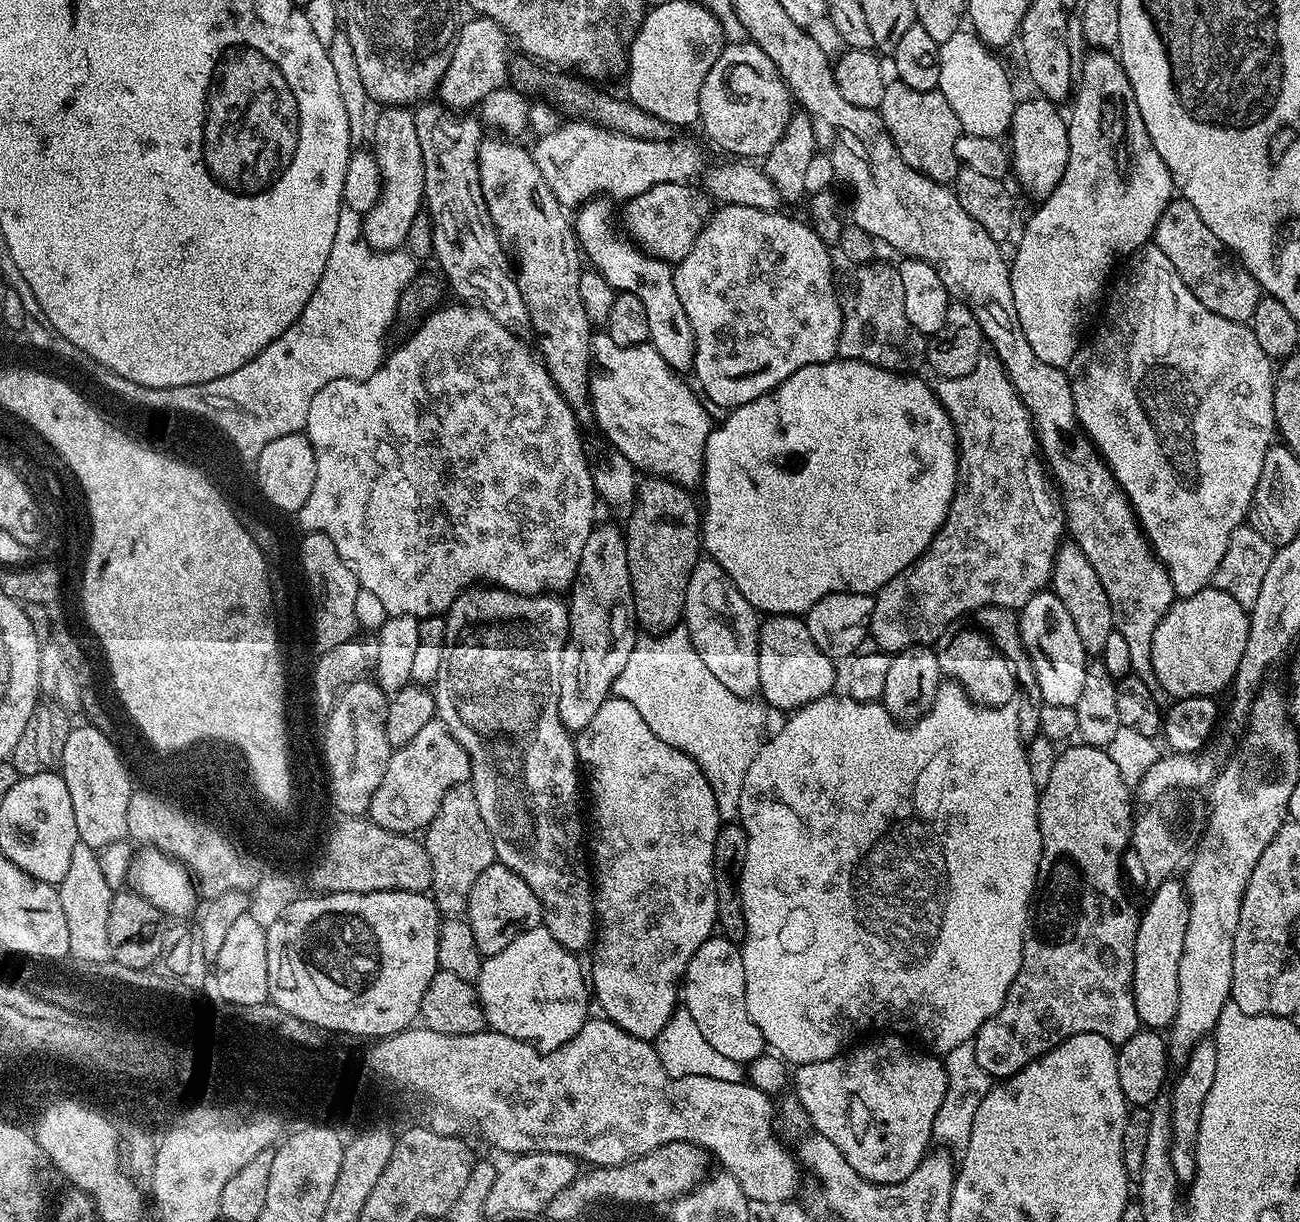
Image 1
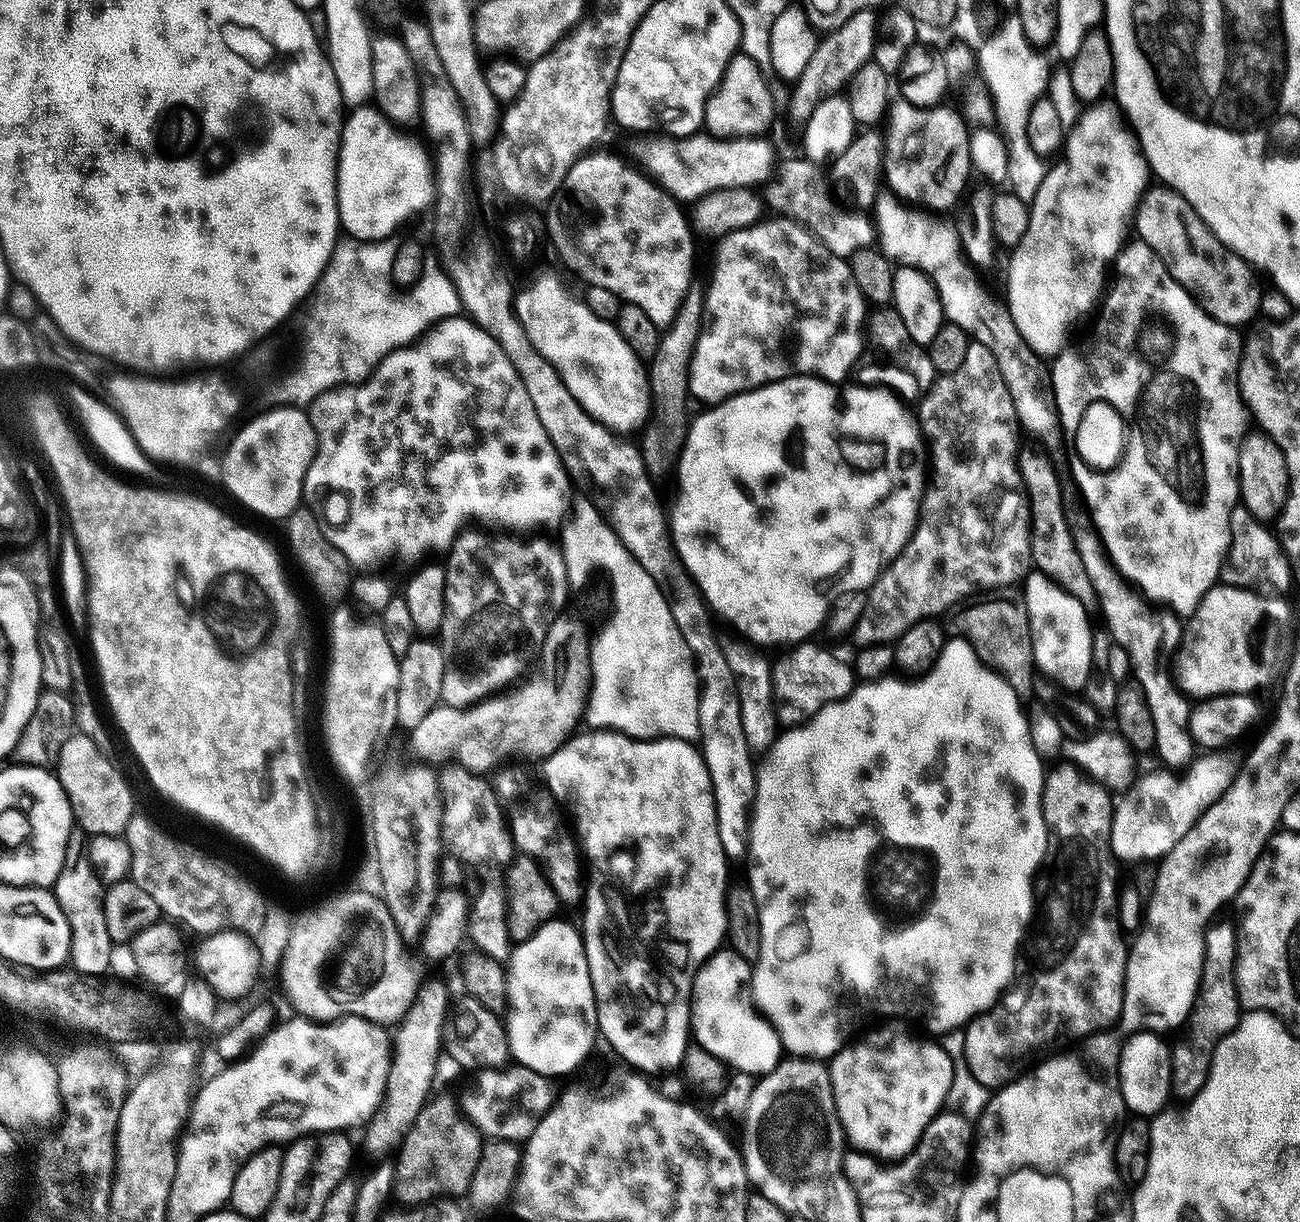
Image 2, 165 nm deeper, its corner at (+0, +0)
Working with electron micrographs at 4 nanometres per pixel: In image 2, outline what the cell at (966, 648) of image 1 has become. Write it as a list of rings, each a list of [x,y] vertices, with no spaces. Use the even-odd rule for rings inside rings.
[[[1019,587],[973,592],[956,605],[946,624],[951,631],[952,628],[956,631],[953,633],[957,637],[969,640],[980,661],[996,669],[1013,688],[1023,690],[1031,686],[1036,659],[1032,653],[1032,631],[1028,625],[1024,593]]]

